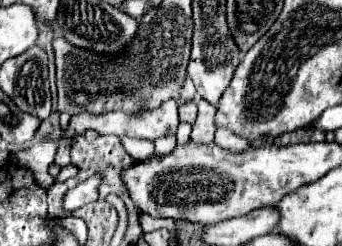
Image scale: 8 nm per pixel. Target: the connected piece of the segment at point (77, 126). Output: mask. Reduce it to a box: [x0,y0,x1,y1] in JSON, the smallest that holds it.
[62,100,179,140]

